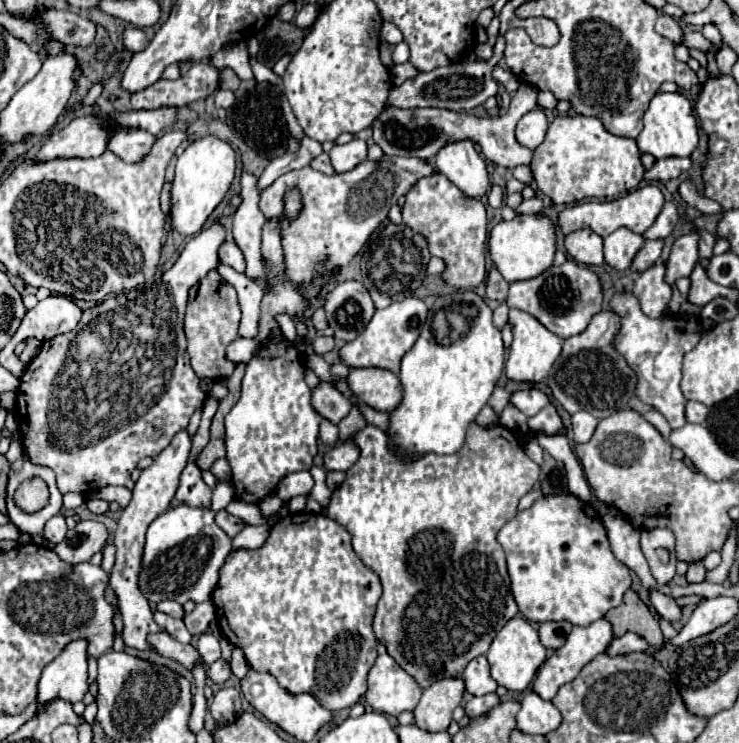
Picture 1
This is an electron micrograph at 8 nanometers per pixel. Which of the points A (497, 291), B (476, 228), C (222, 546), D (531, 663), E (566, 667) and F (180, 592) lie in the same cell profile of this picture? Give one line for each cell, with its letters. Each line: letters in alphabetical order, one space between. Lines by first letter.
A
B
C F
D
E

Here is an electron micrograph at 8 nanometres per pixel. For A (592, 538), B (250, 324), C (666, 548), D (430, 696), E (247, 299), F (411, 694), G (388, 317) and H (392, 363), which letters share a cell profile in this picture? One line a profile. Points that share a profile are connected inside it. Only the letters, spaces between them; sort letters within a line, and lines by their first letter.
A
B E
C
D
F
G H

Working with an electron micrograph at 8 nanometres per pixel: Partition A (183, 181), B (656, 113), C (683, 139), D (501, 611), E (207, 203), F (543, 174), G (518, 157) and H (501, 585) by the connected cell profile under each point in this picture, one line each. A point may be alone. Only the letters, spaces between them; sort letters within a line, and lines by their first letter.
A E
B C
D H
F
G

